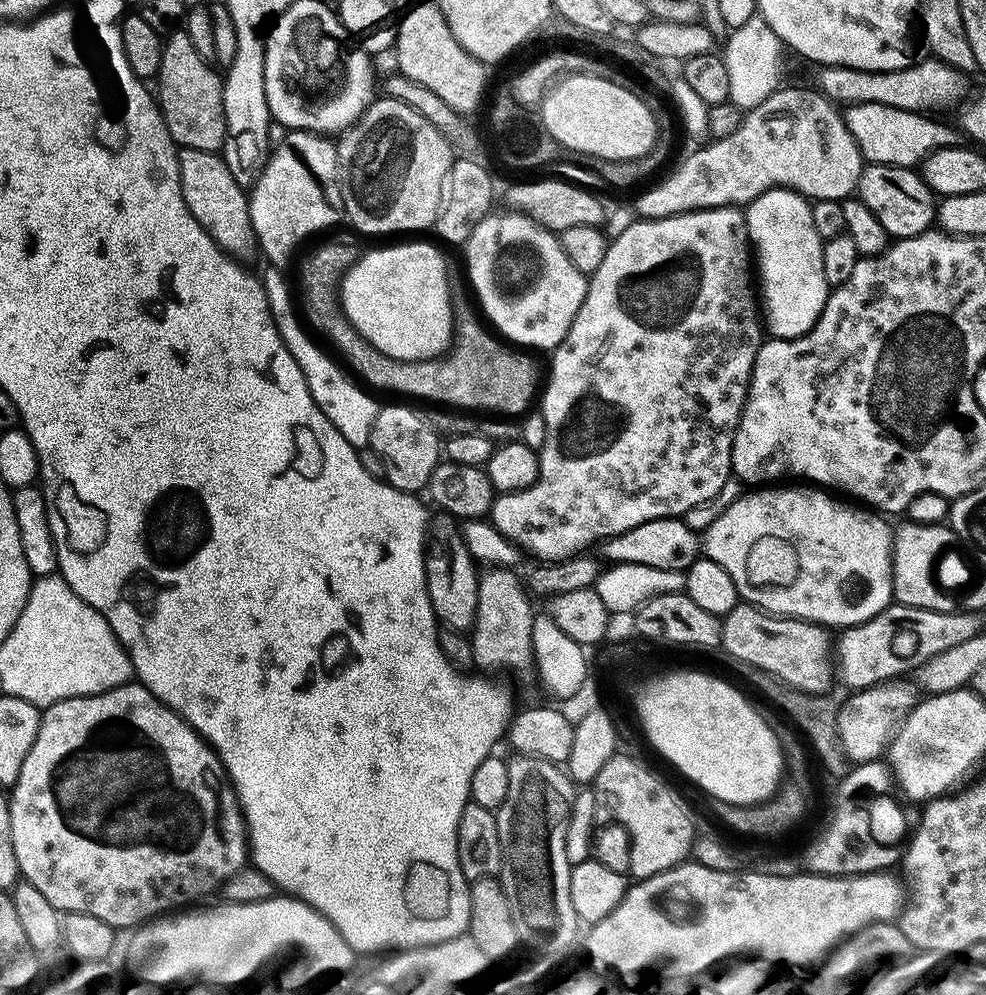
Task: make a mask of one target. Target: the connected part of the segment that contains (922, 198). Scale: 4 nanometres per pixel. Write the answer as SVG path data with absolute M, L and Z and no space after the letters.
M865 163L858 178L855 195L885 228L889 237L905 240L929 231L936 218L938 197L926 186L919 171L893 164Z

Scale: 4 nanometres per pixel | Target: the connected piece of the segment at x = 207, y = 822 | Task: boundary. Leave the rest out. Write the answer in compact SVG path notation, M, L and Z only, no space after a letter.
M129 682L93 696L60 700L43 709L38 738L34 738L34 746L30 746L30 754L26 754L26 762L22 762L22 770L10 788L10 830L20 876L32 884L34 890L38 890L38 894L42 894L42 898L46 898L46 902L50 902L57 912L94 914L94 918L102 918L102 922L117 930L132 930L173 910L183 909L191 905L188 904L191 900L207 892L215 893L229 876L245 867L250 852L246 843L244 813L225 776L224 763L220 761L215 748L209 746L173 708L167 708L149 688L139 682Z

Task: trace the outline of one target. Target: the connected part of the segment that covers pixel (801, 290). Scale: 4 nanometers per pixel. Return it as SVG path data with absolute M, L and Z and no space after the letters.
M772 188L769 192L763 192L758 198L754 198L746 205L744 212L744 225L748 227L748 239L751 247L754 249L754 260L758 265L758 288L762 293L762 320L768 328L773 337L777 340L793 340L799 336L805 336L808 331L813 328L818 322L818 318L822 314L824 304L828 300L828 293L830 287L826 278L823 277L823 248L825 241L820 238L818 231L815 230L814 218L812 217L813 205L809 203L805 197L801 196L799 192L791 192L789 188Z

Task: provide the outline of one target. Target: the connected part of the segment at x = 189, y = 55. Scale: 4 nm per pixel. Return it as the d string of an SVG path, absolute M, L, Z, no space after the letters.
M183 30L172 32L163 41L160 49L160 67L156 73L155 83L160 83L160 96L158 92L158 107L168 133L172 135L173 144L180 148L193 148L207 152L220 152L224 147L226 133L224 130L224 90L221 77L216 77L216 72L211 68L209 61L198 55L190 42L188 35Z

